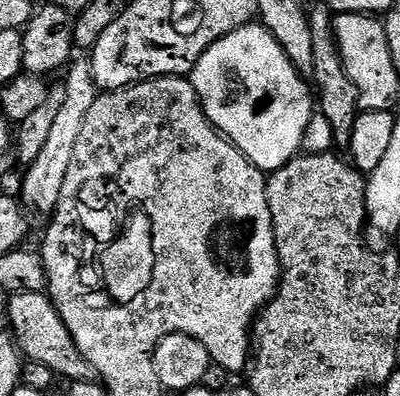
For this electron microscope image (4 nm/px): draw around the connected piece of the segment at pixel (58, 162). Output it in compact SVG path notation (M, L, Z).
M90 59L77 60L66 69L67 81L62 81L61 84L65 90L65 102L61 102L61 110L53 121L49 142L45 142L41 154L37 154L37 162L26 165L24 171L27 173L23 176L22 203L28 209L36 208L44 218L54 213L61 198L61 186L65 186L65 174L69 174L69 162L73 162L73 150L77 146L78 136L81 135L81 126L85 126L85 114L89 114L89 106L93 106L97 95L95 80L91 77Z

